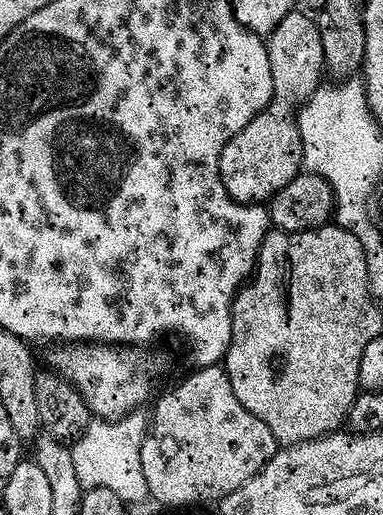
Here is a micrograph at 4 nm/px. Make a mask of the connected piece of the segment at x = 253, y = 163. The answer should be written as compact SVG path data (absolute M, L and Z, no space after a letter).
M258 120L250 121L233 139L219 156L219 173L227 193L242 205L270 202L275 193L281 191L304 168L303 140L301 131L295 127L291 133L280 137L259 137Z

